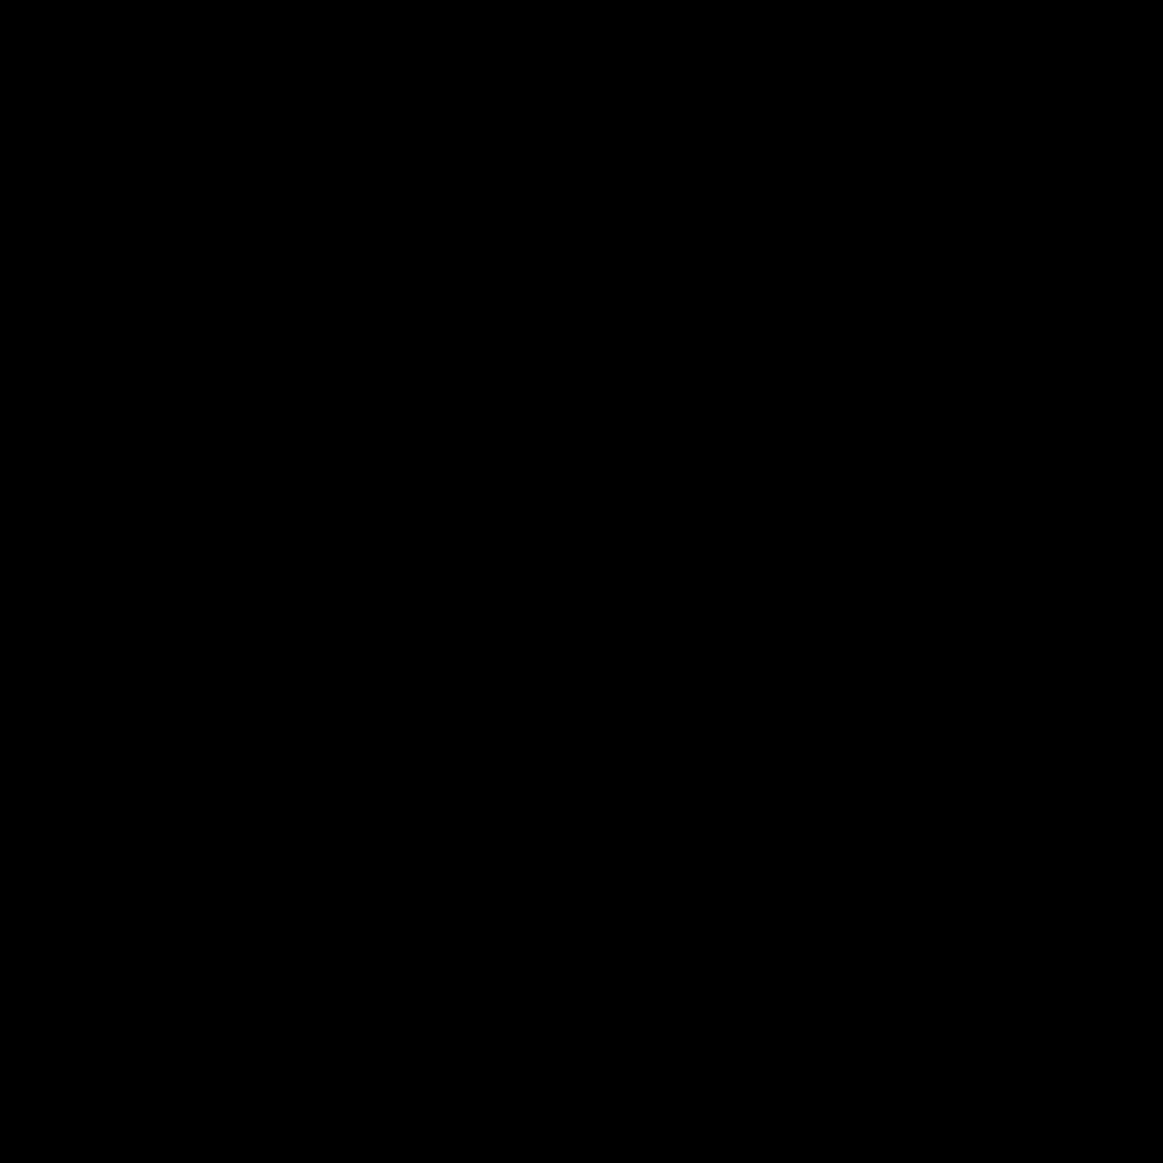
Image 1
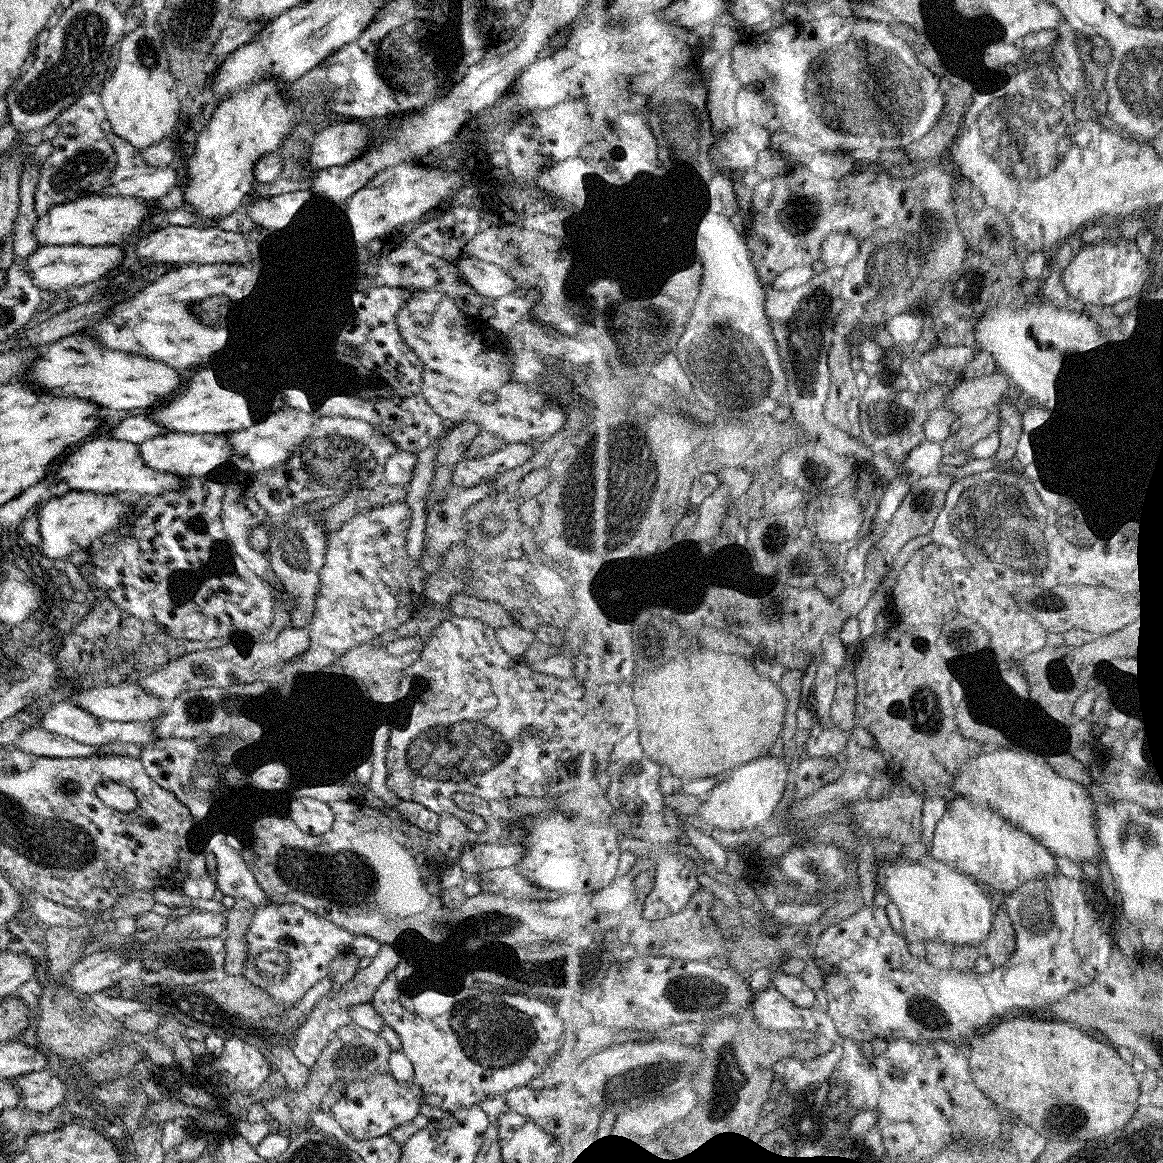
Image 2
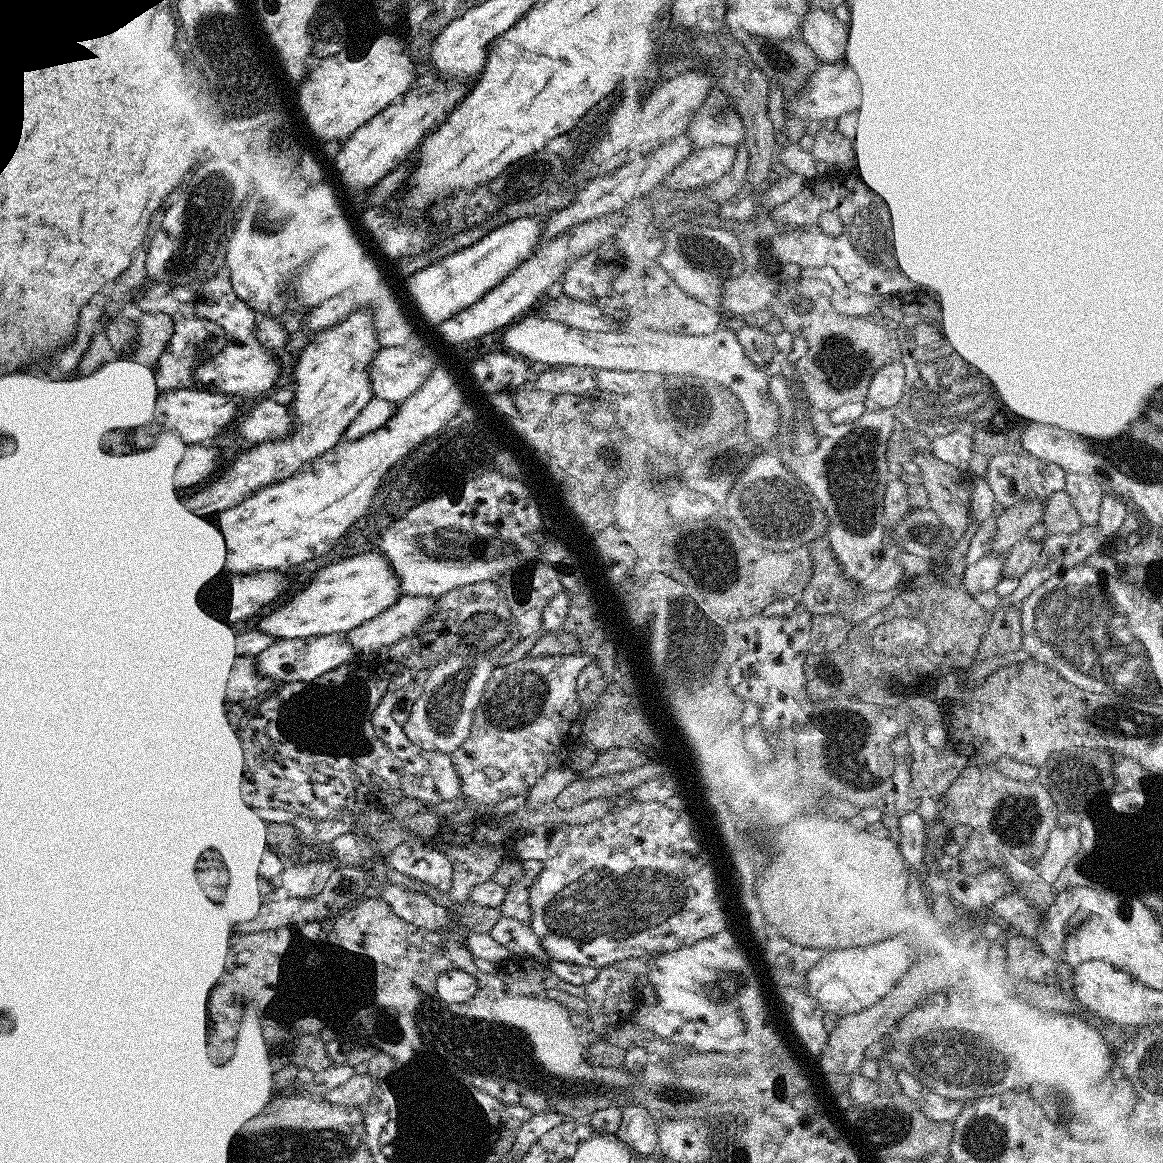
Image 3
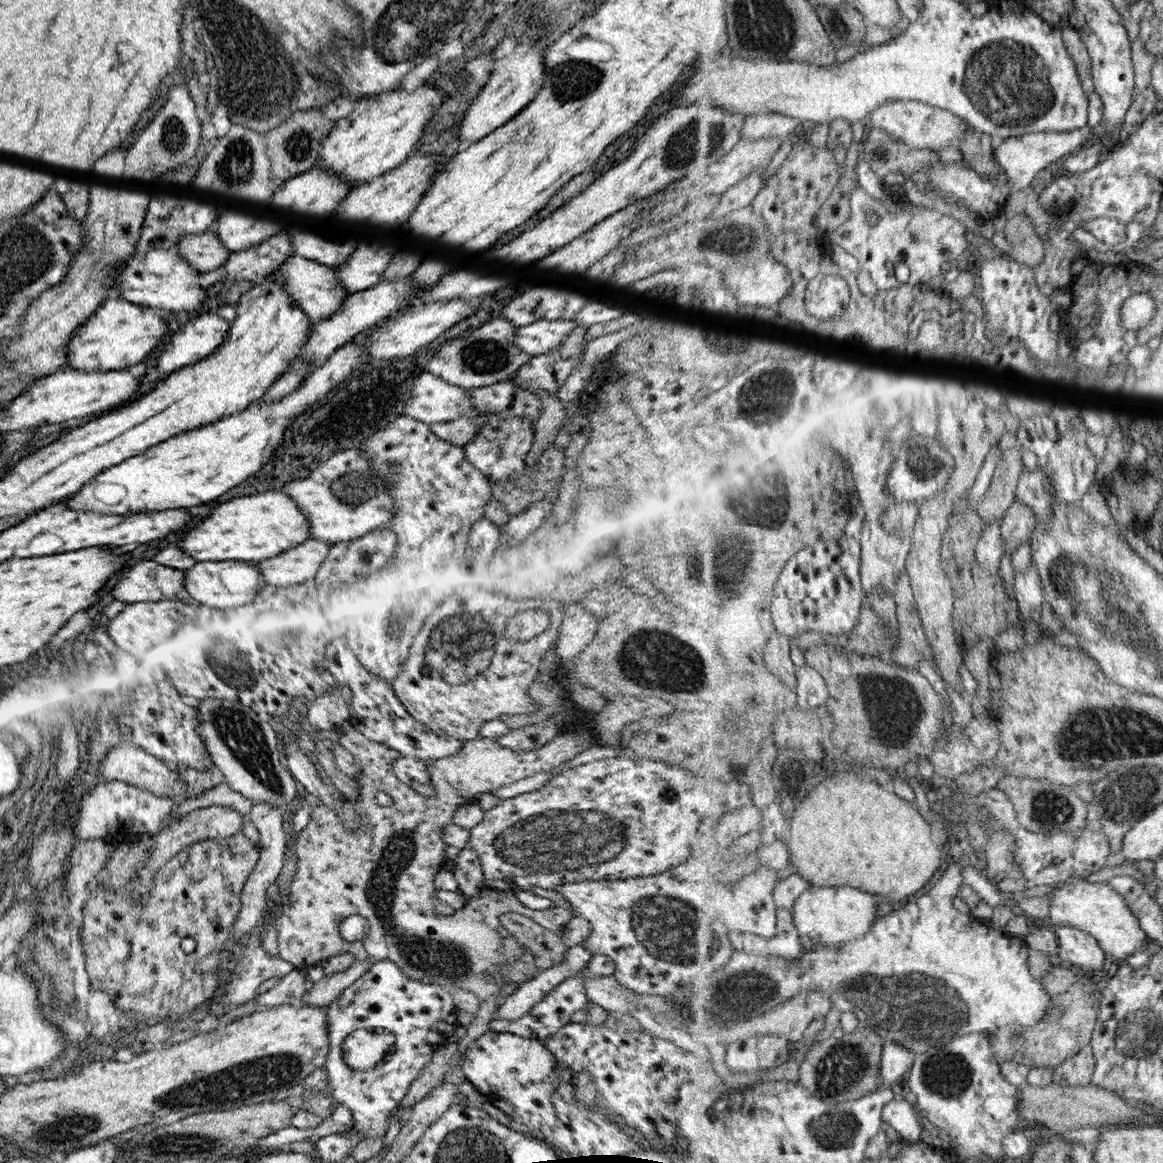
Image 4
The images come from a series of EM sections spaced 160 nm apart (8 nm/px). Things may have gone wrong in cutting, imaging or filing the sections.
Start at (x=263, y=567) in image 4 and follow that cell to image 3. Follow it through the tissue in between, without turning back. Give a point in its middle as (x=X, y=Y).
(x=372, y=638)

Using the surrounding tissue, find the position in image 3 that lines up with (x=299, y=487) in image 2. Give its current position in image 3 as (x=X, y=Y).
(x=447, y=667)

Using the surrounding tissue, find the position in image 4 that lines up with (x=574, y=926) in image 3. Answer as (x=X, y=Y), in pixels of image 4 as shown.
(x=521, y=860)

